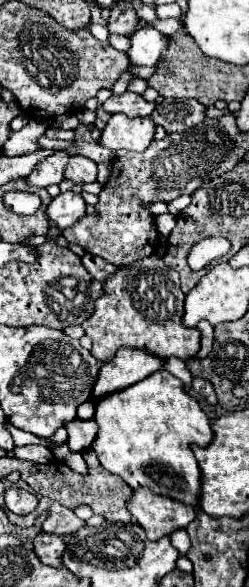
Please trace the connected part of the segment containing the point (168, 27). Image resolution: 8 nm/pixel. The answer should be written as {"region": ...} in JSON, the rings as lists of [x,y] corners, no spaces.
{"region":[[[173,18],[158,19],[154,22],[140,20],[136,27],[136,31],[146,25],[153,26],[155,29],[157,29],[166,36],[171,36],[173,33],[182,33],[183,31],[185,31],[183,23],[179,19]]]}

